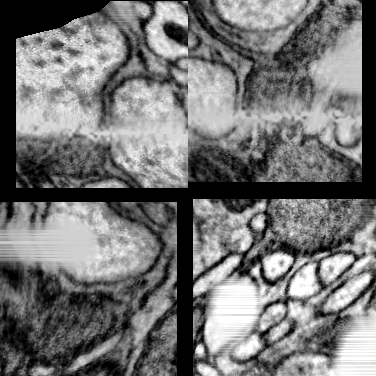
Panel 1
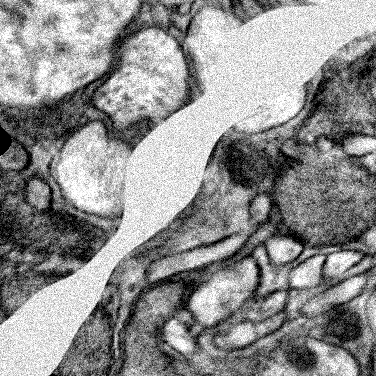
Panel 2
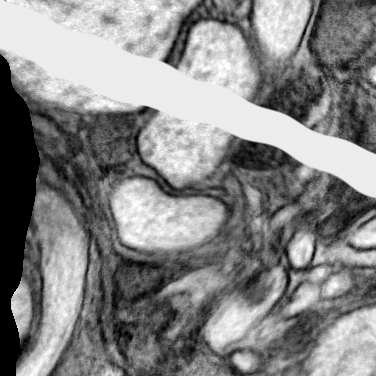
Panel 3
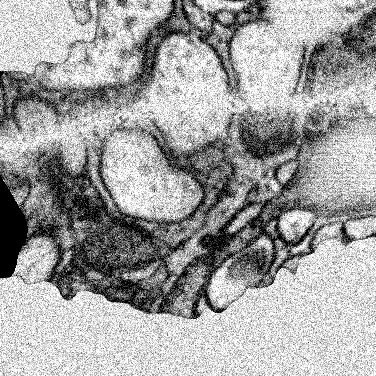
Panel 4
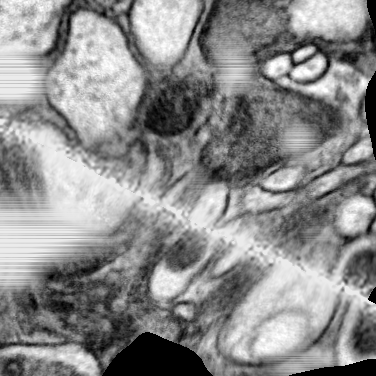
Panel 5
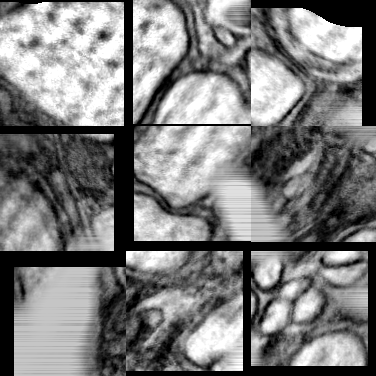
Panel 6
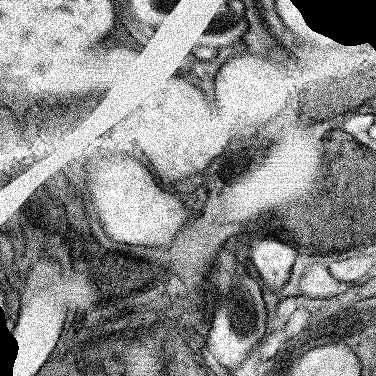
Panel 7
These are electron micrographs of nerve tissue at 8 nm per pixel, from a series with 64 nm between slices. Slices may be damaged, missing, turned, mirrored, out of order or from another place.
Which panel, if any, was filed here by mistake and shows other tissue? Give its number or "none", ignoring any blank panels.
none

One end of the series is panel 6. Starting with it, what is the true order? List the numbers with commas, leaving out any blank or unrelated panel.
6, 3, 5, 7, 4, 1, 2

